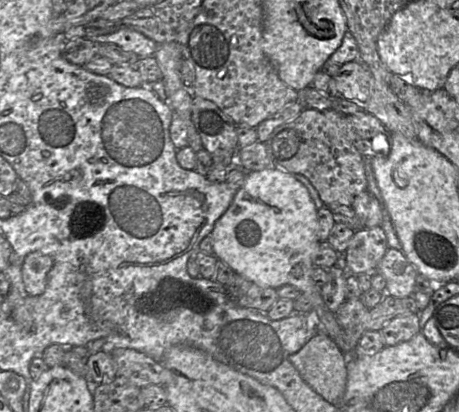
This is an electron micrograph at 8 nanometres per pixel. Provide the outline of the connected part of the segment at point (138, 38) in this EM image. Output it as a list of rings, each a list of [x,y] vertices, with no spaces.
[[[123,28],[111,34],[85,38],[99,44],[118,45],[126,51],[135,53],[139,58],[155,58],[155,51],[158,47],[158,44],[154,40],[129,28]]]

